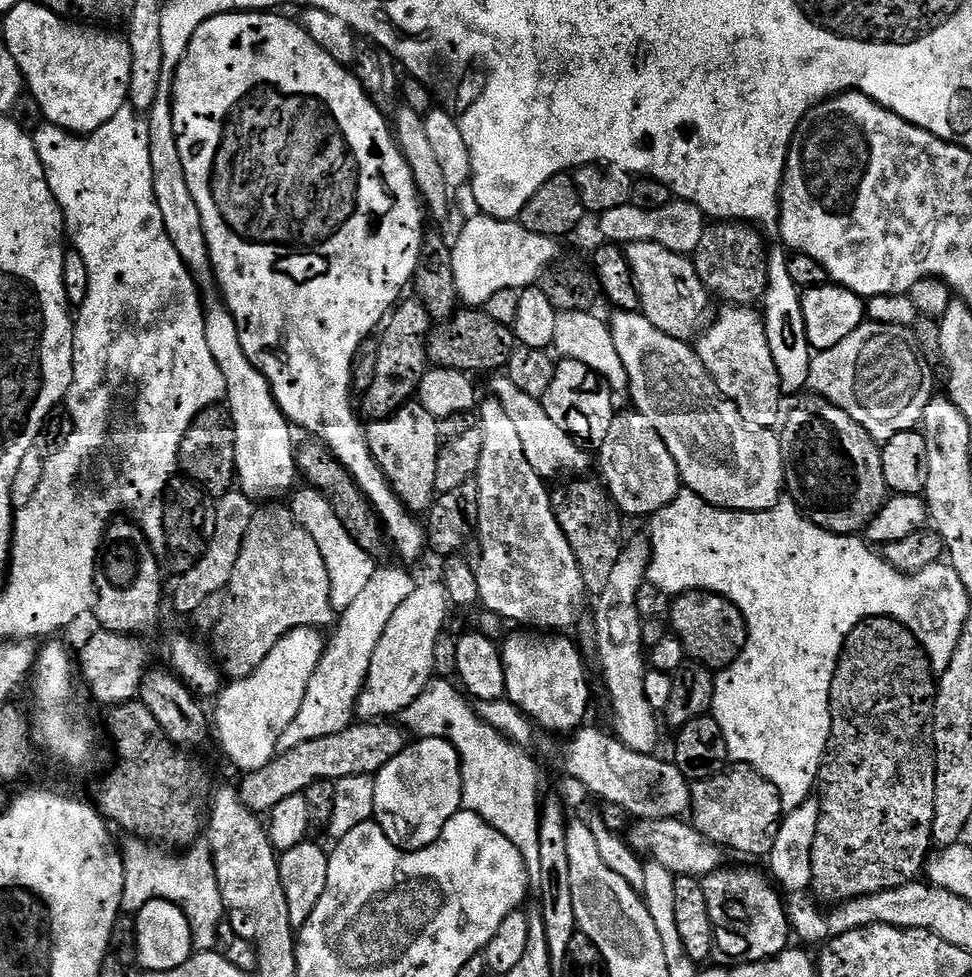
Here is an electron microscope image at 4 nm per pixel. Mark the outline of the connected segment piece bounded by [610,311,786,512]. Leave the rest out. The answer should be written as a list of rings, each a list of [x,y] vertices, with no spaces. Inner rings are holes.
[[[613,311],[611,315],[610,327],[612,329],[612,337],[614,338],[614,346],[618,350],[618,358],[622,358],[622,366],[628,375],[627,395],[632,395],[632,400],[636,403],[633,404],[635,411],[641,412],[649,420],[650,426],[654,426],[654,430],[658,430],[662,442],[666,442],[666,446],[670,450],[670,454],[680,471],[683,487],[689,492],[698,494],[707,504],[712,504],[716,508],[728,508],[732,512],[765,512],[776,505],[786,492],[782,446],[780,445],[779,435],[770,428],[753,428],[751,424],[747,424],[745,420],[740,419],[736,405],[731,400],[725,400],[721,396],[718,386],[713,382],[711,374],[704,369],[704,364],[696,356],[696,349],[691,343],[678,338],[670,338],[670,334],[662,334],[662,330],[658,330],[653,326],[640,312]]]

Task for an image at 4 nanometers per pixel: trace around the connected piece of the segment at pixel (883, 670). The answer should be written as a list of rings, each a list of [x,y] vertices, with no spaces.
[[[875,616],[863,620],[846,638],[844,649],[840,651],[840,660],[836,664],[836,673],[832,679],[830,690],[830,710],[832,711],[832,733],[828,739],[828,749],[820,766],[819,791],[820,821],[818,834],[814,838],[812,851],[812,886],[811,891],[817,897],[825,896],[828,902],[852,900],[856,896],[874,894],[882,890],[897,888],[903,884],[911,884],[916,876],[925,871],[932,843],[932,823],[934,822],[934,798],[936,797],[936,747],[932,741],[932,707],[936,701],[937,677],[932,670],[928,655],[920,647],[911,631],[903,624],[888,616]]]

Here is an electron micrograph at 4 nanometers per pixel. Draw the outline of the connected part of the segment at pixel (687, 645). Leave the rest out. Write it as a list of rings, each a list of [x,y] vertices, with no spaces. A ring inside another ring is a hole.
[[[685,590],[675,597],[671,601],[670,628],[682,642],[684,655],[689,661],[713,670],[730,667],[748,641],[744,615],[726,597],[716,596],[713,592]]]

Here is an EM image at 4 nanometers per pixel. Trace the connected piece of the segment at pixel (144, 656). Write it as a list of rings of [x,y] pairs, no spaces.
[[[97,630],[78,654],[78,668],[93,694],[107,706],[128,703],[139,695],[150,664],[150,646],[143,637],[129,633]]]

